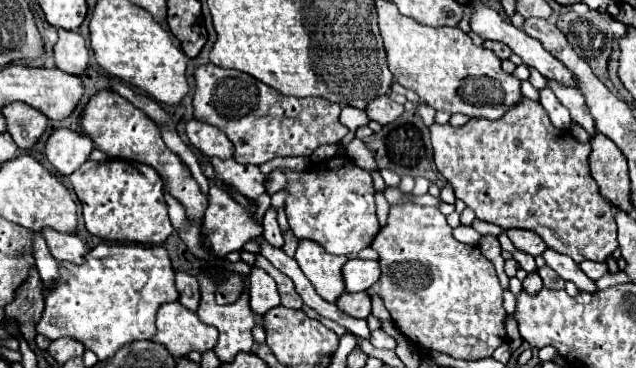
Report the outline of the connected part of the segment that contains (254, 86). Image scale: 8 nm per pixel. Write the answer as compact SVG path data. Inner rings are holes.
M214 64L196 68L194 72L194 118L220 128L234 144L234 160L240 164L260 166L278 156L308 158L318 146L340 142L348 128L340 124L340 106L326 98L290 98L260 80Z

